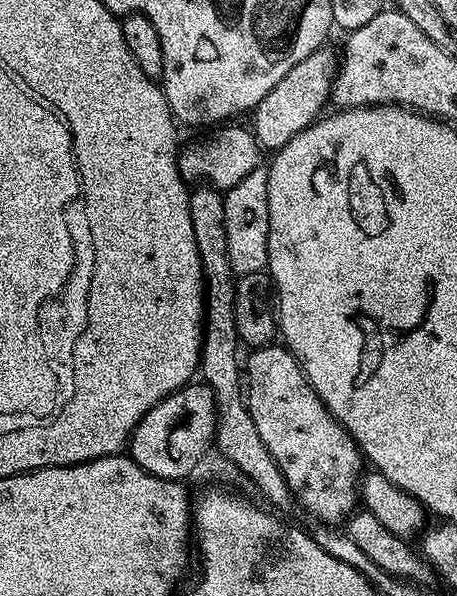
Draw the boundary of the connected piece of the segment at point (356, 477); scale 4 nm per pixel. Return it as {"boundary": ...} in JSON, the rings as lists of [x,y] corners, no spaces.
{"boundary":[[[271,343],[249,355],[244,361],[246,406],[256,431],[260,431],[260,439],[264,439],[264,447],[268,447],[268,455],[276,459],[276,467],[280,467],[297,508],[323,525],[334,527],[345,522],[360,501],[364,458],[357,443],[324,407],[285,344]]]}

